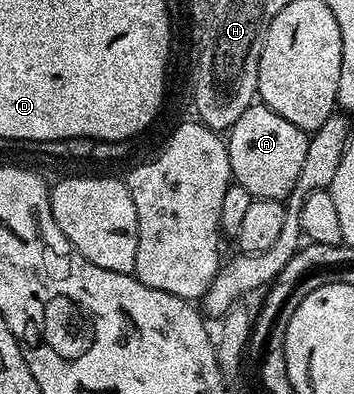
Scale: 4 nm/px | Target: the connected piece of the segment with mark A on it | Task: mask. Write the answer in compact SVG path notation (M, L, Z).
M255 102L229 129L226 144L232 179L251 193L254 199L282 201L298 181L309 136L265 104Z

